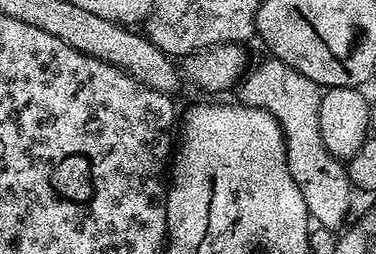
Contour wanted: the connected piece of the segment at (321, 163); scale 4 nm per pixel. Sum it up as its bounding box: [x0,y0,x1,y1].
[236,58,352,229]

